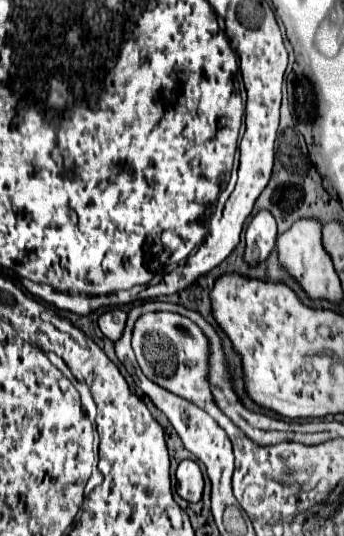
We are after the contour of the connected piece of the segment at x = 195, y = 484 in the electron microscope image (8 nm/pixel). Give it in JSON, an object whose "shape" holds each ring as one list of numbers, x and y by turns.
{"shape":[[191,459,181,461,175,471,175,477,177,477,177,493,185,501,197,503,203,493,203,475,201,475,197,463]]}

